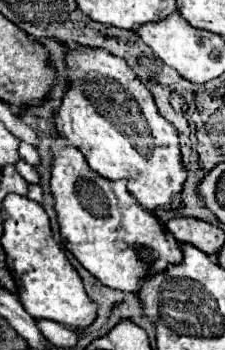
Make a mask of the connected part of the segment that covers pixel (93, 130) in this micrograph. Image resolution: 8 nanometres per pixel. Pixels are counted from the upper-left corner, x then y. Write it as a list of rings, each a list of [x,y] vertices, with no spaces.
[[[74,46],[72,50],[68,48],[68,68],[72,76],[72,86],[70,92],[64,96],[62,108],[58,112],[60,134],[84,154],[88,166],[94,172],[110,180],[126,178],[128,190],[132,192],[132,196],[138,198],[138,202],[146,210],[168,208],[180,212],[182,208],[180,194],[184,190],[188,174],[182,166],[178,132],[170,122],[166,122],[158,114],[152,94],[144,88],[144,84],[136,78],[136,74],[128,68],[128,64],[122,58],[116,58],[106,50],[88,46]]]

